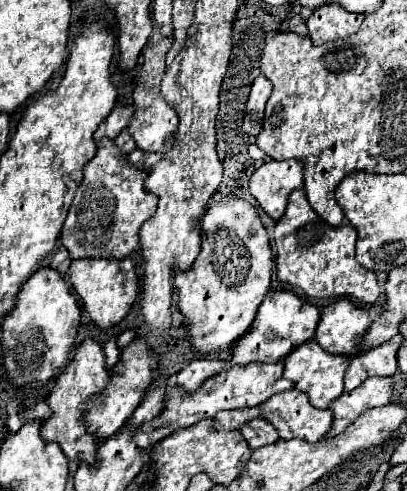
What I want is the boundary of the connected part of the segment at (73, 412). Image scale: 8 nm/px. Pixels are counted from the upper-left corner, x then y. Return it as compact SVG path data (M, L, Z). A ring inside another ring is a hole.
M89 337L77 347L73 361L57 375L55 385L51 387L47 403L53 409L53 415L43 423L41 437L45 441L59 443L59 447L63 449L63 453L69 459L79 459L79 461L85 461L85 463L93 463L97 443L87 433L87 427L85 427L85 421L83 421L83 411L85 411L85 401L91 395L95 395L97 391L101 391L101 387L105 387L107 383L109 383L109 371L107 371L107 365L105 365L105 353L103 353L101 345L93 337Z

